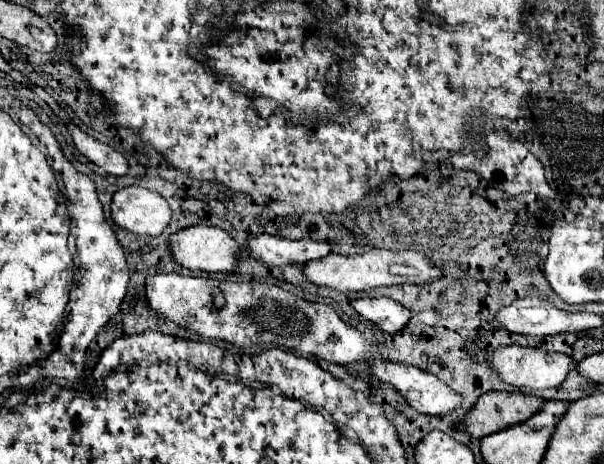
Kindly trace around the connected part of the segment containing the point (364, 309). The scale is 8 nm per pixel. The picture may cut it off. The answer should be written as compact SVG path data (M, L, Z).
M358 298L350 304L358 314L378 324L384 332L398 332L412 318L412 312L392 298Z

